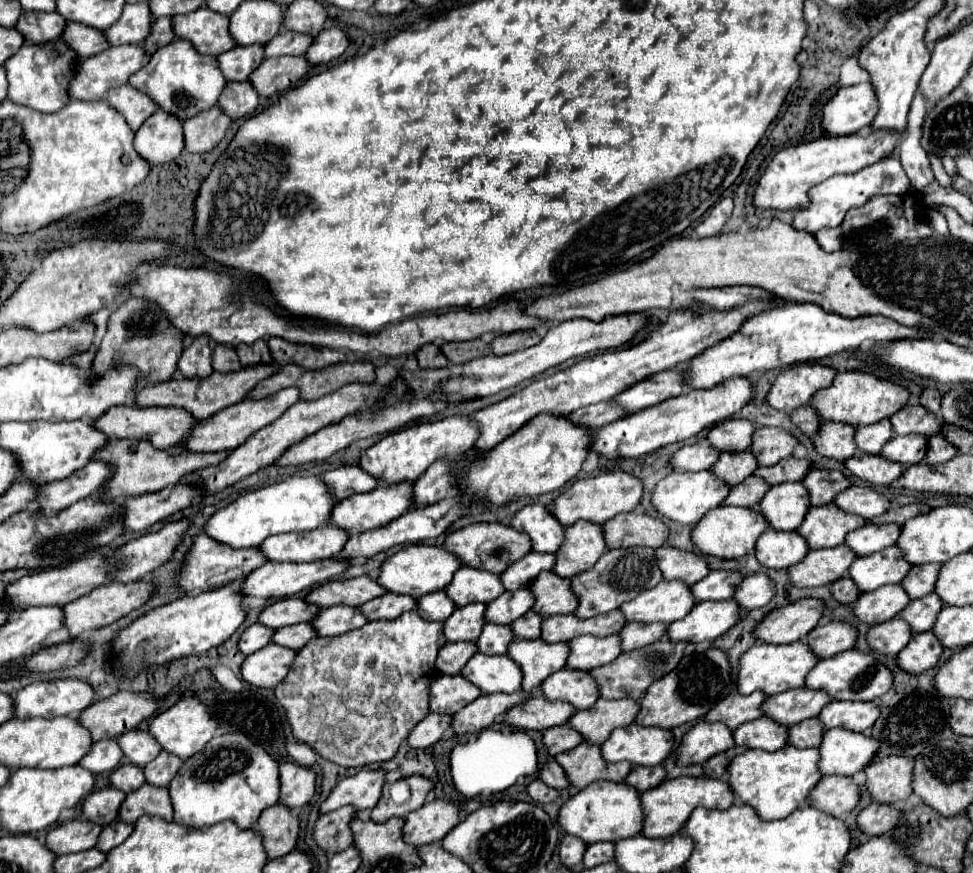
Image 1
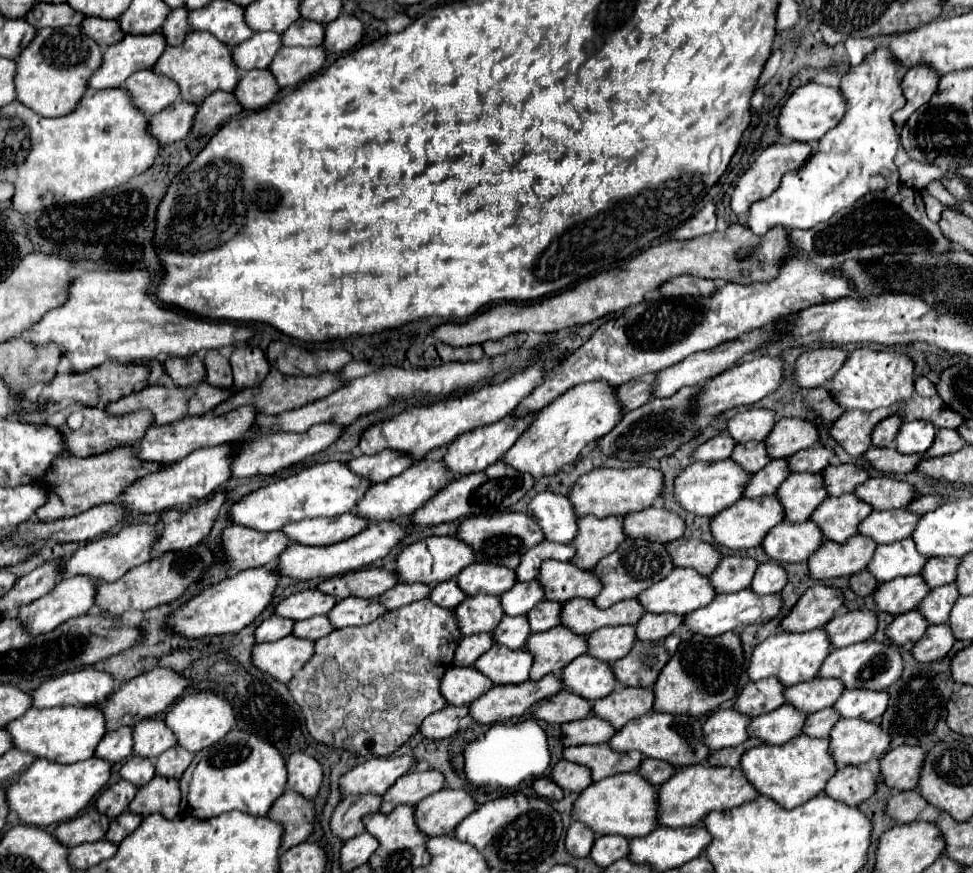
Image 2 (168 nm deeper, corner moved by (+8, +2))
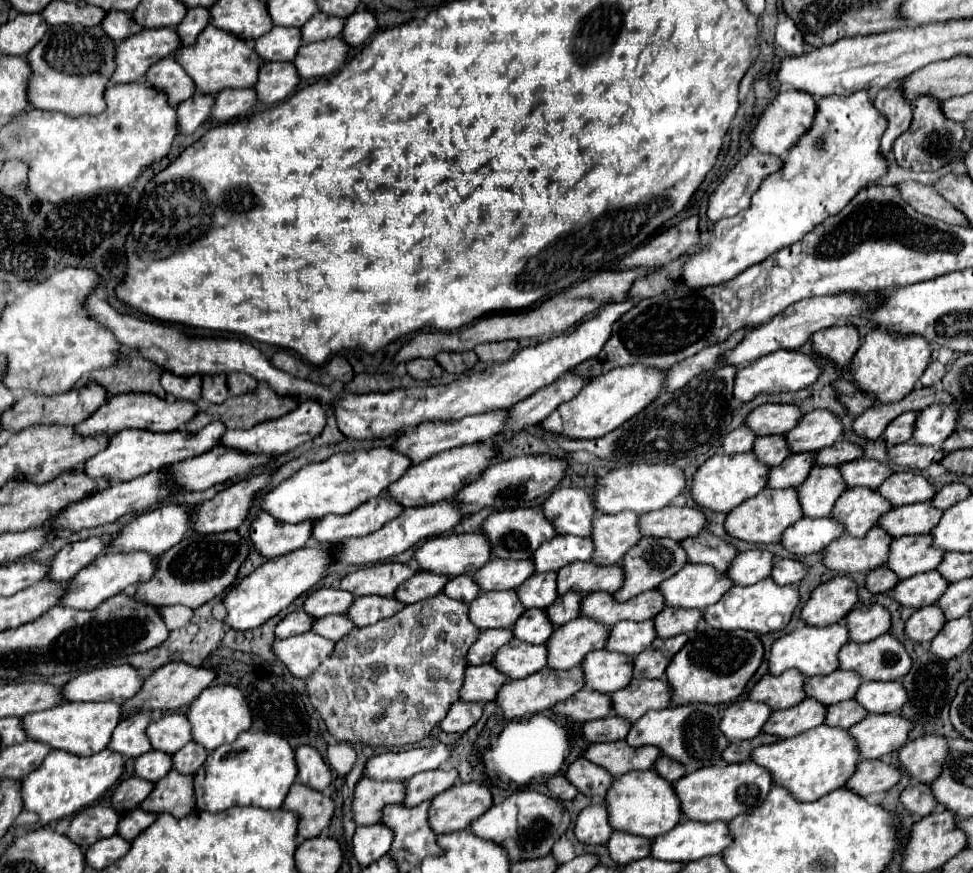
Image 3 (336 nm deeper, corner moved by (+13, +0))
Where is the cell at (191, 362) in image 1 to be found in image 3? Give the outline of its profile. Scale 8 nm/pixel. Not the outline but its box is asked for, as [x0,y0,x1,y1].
[161,372,201,402]

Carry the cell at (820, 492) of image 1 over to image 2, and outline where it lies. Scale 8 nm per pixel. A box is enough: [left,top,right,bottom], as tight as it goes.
[822,464,868,496]

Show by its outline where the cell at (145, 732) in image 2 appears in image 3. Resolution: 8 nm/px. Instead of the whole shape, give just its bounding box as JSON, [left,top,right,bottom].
[147,714,191,754]

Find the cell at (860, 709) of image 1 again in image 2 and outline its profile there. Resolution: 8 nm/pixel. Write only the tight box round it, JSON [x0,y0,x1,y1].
[832,690,888,720]

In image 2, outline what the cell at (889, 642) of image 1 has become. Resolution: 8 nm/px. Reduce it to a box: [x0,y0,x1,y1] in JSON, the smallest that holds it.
[884,610,928,646]

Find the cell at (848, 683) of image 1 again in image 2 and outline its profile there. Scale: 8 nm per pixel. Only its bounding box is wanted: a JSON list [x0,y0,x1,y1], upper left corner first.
[818,642,902,690]

